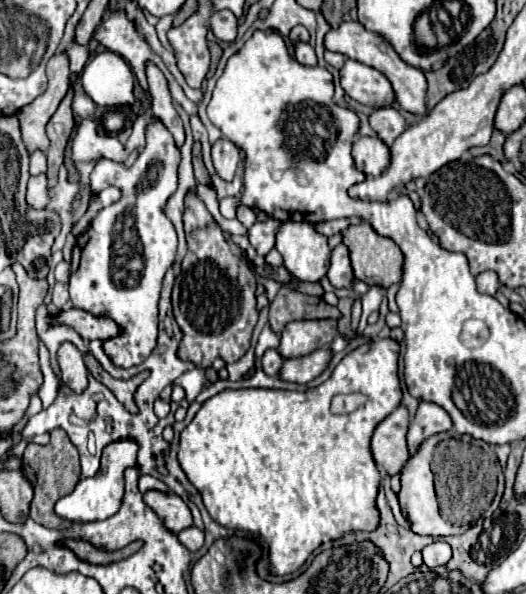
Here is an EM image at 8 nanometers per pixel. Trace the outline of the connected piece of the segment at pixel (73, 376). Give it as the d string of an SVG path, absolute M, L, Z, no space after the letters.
M64 342L58 348L58 366L64 386L68 386L72 392L82 394L88 388L88 368L84 364L82 352L72 342Z

